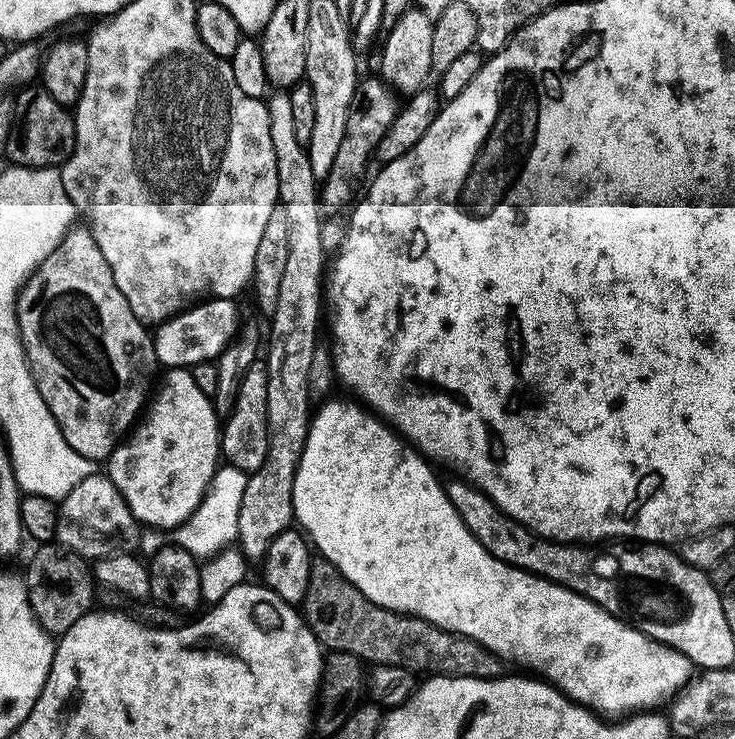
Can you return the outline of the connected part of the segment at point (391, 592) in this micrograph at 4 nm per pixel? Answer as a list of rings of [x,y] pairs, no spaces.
[[[325,399],[321,403],[325,404],[317,412],[315,409],[311,413],[308,437],[304,440],[304,449],[300,452],[300,463],[296,465],[292,515],[295,523],[303,529],[307,539],[314,545],[315,551],[323,559],[329,560],[355,588],[362,590],[362,594],[366,594],[366,598],[395,612],[420,616],[448,632],[455,632],[457,636],[468,636],[505,662],[513,660],[516,664],[525,664],[526,667],[536,671],[533,673],[543,674],[547,683],[559,688],[568,699],[583,704],[584,707],[591,708],[600,714],[628,711],[631,713],[633,710],[651,709],[656,706],[652,704],[658,703],[663,696],[669,697],[688,682],[690,672],[687,672],[687,668],[690,668],[690,661],[678,650],[669,648],[667,644],[659,644],[651,636],[645,636],[639,628],[634,628],[631,624],[619,620],[617,616],[611,616],[606,609],[599,608],[593,600],[587,600],[577,592],[571,592],[568,588],[562,587],[561,584],[552,584],[549,580],[543,580],[541,576],[533,576],[532,573],[523,572],[520,568],[512,568],[506,562],[490,555],[480,545],[478,538],[474,538],[474,534],[470,534],[470,530],[466,530],[462,518],[458,518],[458,510],[454,510],[454,506],[450,502],[445,485],[442,480],[440,484],[439,478],[432,473],[433,465],[421,453],[417,452],[403,436],[393,431],[379,415],[373,414],[367,407],[361,406],[359,403],[351,404],[348,400],[332,399]]]

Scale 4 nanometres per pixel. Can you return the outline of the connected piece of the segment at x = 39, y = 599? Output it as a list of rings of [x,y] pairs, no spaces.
[[[52,542],[37,548],[40,549],[33,554],[32,561],[28,564],[28,576],[26,575],[28,605],[44,631],[53,638],[59,638],[93,607],[94,576],[90,571],[89,561],[79,551],[69,550]]]

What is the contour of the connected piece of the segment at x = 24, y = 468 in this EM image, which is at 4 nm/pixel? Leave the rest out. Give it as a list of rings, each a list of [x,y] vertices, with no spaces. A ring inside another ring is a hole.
[[[34,377],[28,380],[28,428],[12,428],[12,432],[2,430],[2,436],[12,458],[12,469],[20,483],[21,493],[62,498],[70,494],[70,490],[78,486],[82,478],[93,475],[93,461],[78,454],[78,450],[66,442],[58,422],[54,422],[42,394],[36,389]]]

